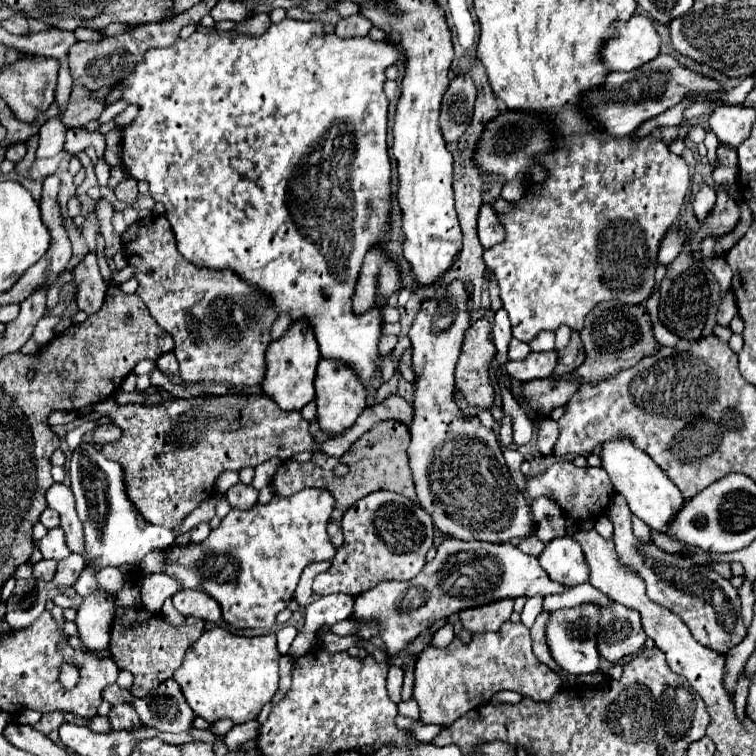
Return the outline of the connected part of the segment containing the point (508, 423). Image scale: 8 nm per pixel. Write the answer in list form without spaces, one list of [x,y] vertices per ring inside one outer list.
[[[504,417],[502,421],[502,429],[500,429],[500,443],[504,447],[508,447],[512,443],[512,417]]]

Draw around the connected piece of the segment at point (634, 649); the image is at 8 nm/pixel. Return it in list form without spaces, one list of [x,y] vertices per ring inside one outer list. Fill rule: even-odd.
[[[618,603],[600,607],[598,625],[598,651],[606,661],[618,663],[622,657],[634,655],[644,647],[646,633],[634,609]]]

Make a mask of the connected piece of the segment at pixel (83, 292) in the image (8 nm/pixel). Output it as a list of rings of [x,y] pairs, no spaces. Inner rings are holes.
[[[88,253],[80,265],[74,269],[72,273],[74,277],[74,285],[76,285],[76,301],[78,307],[82,311],[86,311],[88,315],[98,311],[104,303],[104,295],[108,289],[108,283],[102,279],[100,271],[98,271],[98,261],[96,261],[96,253]]]

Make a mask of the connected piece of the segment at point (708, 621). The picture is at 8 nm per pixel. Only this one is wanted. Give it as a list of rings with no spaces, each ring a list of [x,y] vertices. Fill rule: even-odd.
[[[614,495],[610,501],[610,521],[614,523],[614,543],[618,557],[622,565],[630,567],[634,573],[638,573],[646,583],[646,593],[656,603],[664,605],[666,609],[674,611],[682,617],[684,623],[688,623],[688,629],[692,631],[694,639],[702,641],[708,647],[714,647],[716,651],[726,653],[734,645],[738,645],[746,637],[746,627],[742,623],[740,615],[740,597],[736,589],[724,589],[724,583],[730,583],[722,575],[718,575],[714,569],[702,567],[692,563],[686,557],[664,553],[654,543],[642,543],[634,531],[632,531],[632,513],[628,509],[626,499],[622,495]]]

